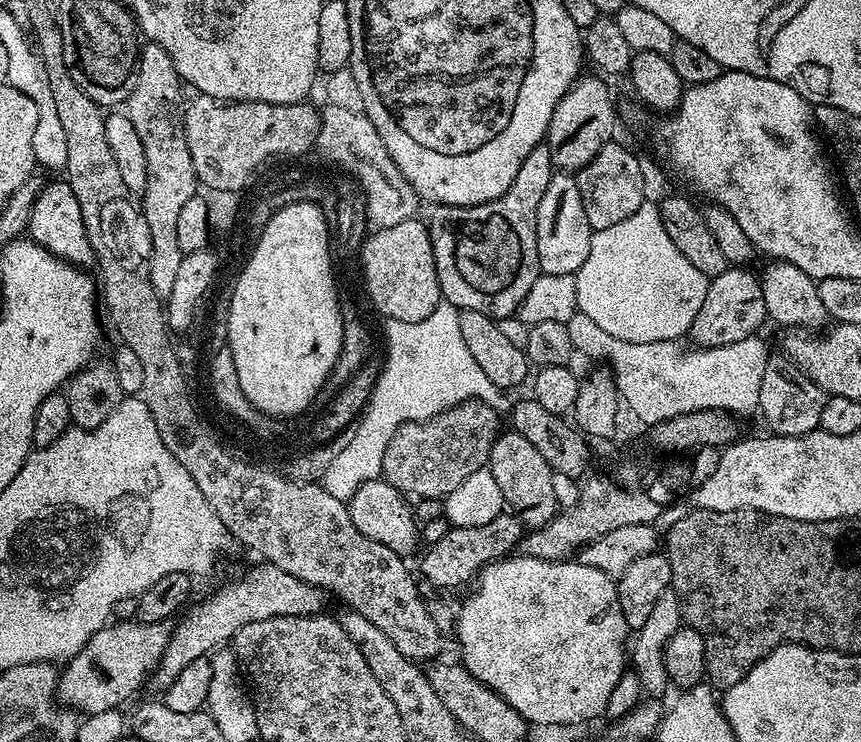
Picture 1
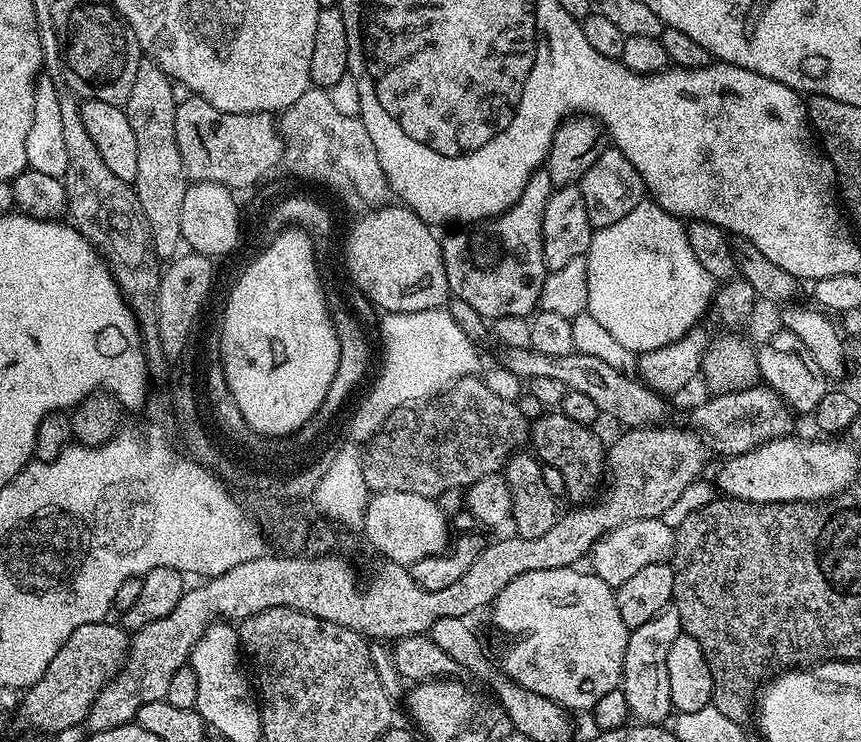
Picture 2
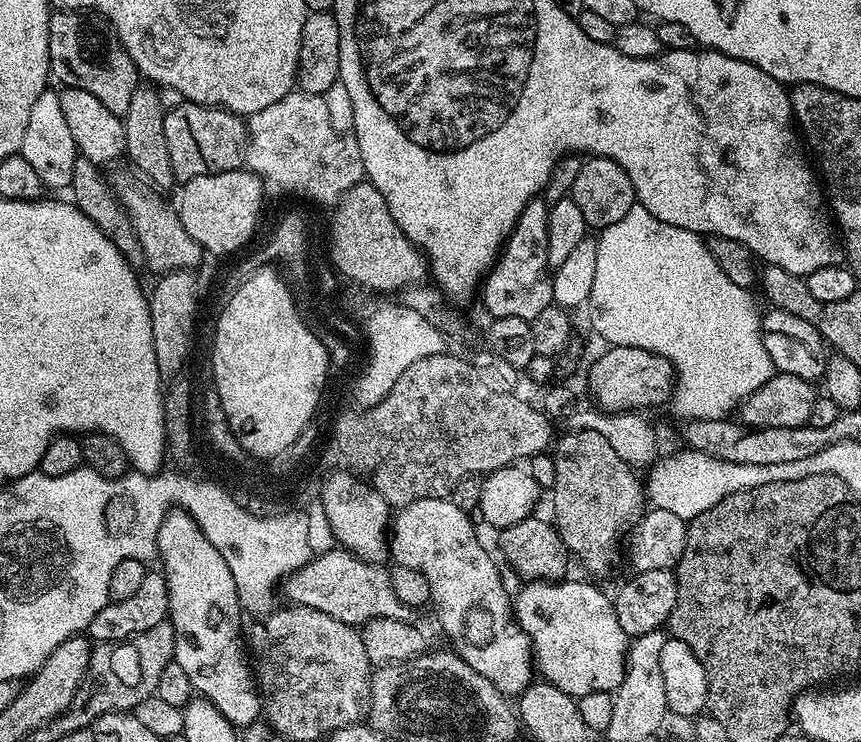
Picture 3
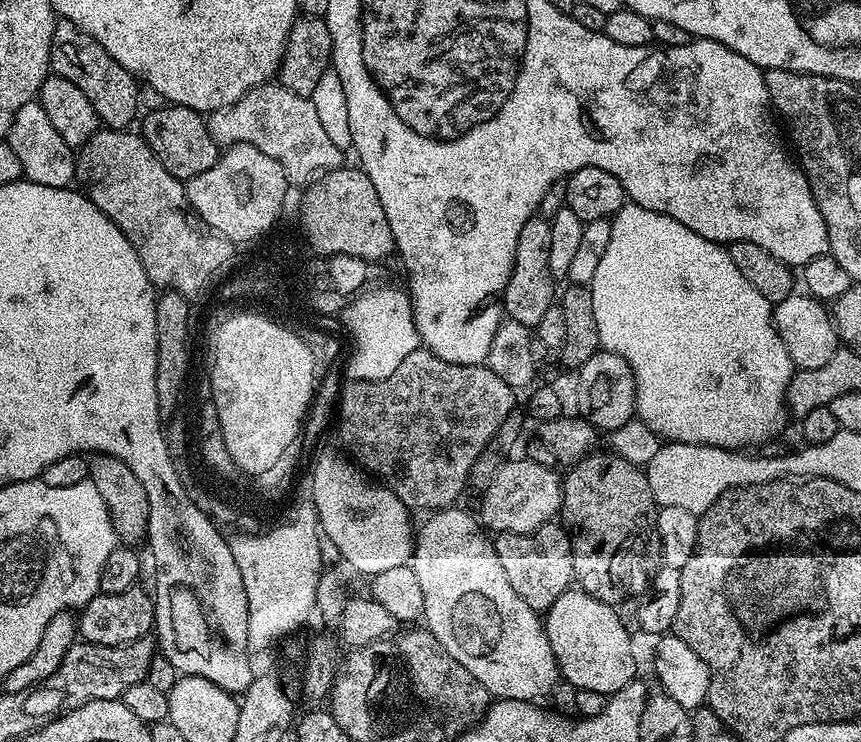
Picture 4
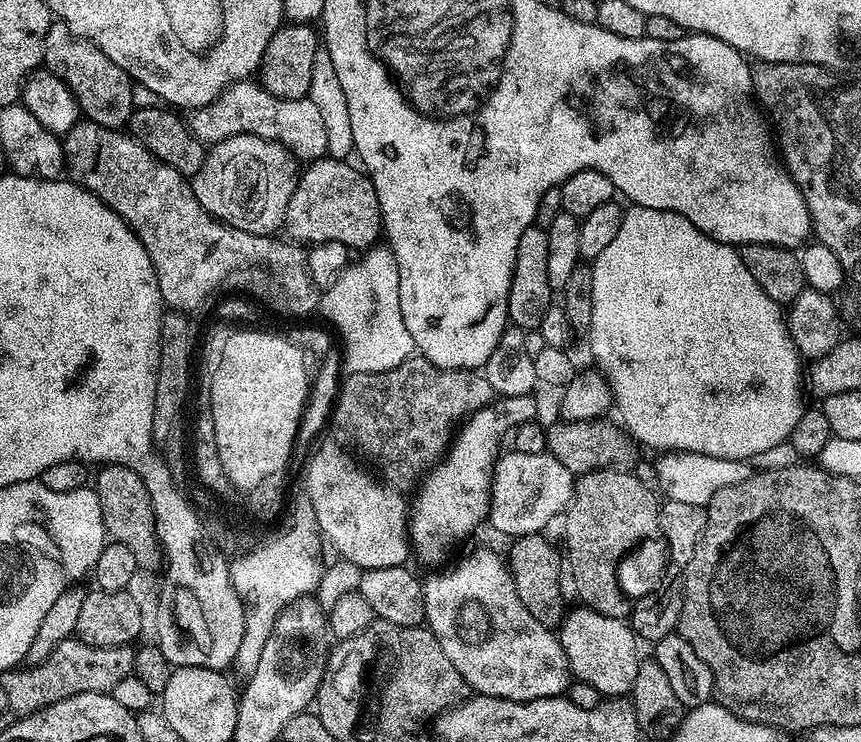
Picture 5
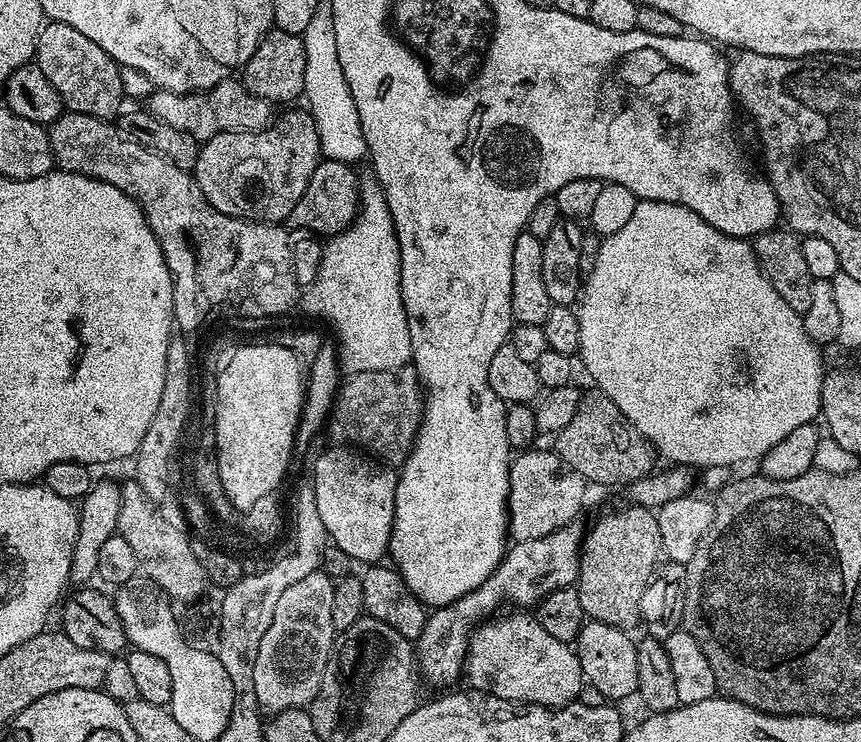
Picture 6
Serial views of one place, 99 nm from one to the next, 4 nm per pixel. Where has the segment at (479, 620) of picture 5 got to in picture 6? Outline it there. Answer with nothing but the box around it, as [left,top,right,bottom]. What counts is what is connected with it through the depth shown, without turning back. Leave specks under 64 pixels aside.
[466,614,584,708]

